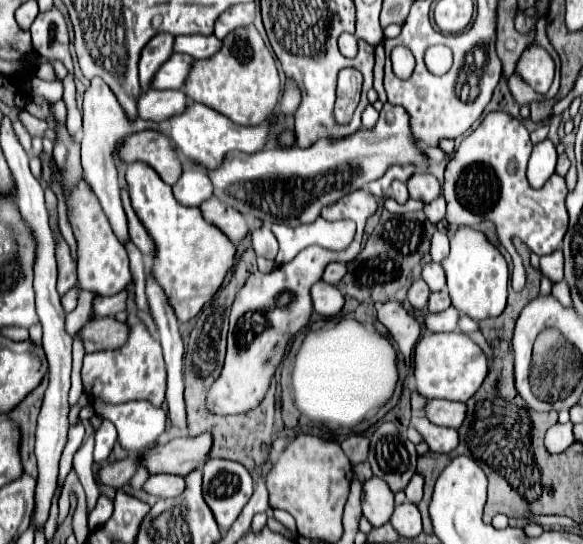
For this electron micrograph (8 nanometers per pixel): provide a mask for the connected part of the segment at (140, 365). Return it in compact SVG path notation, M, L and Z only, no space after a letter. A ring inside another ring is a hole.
M133 281L129 283L129 287L125 287L125 291L127 291L127 327L129 327L127 343L119 349L107 349L107 351L85 355L83 369L81 369L83 389L93 401L101 399L103 403L109 403L109 405L145 399L153 403L155 407L161 407L165 401L165 383L167 383L161 345L157 339L151 337L145 323L137 315Z

